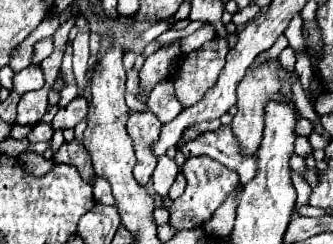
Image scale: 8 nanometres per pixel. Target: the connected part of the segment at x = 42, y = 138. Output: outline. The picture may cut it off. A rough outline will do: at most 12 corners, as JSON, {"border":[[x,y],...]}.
{"border":[[38,122],[26,136],[30,142],[50,142],[52,128]]}

